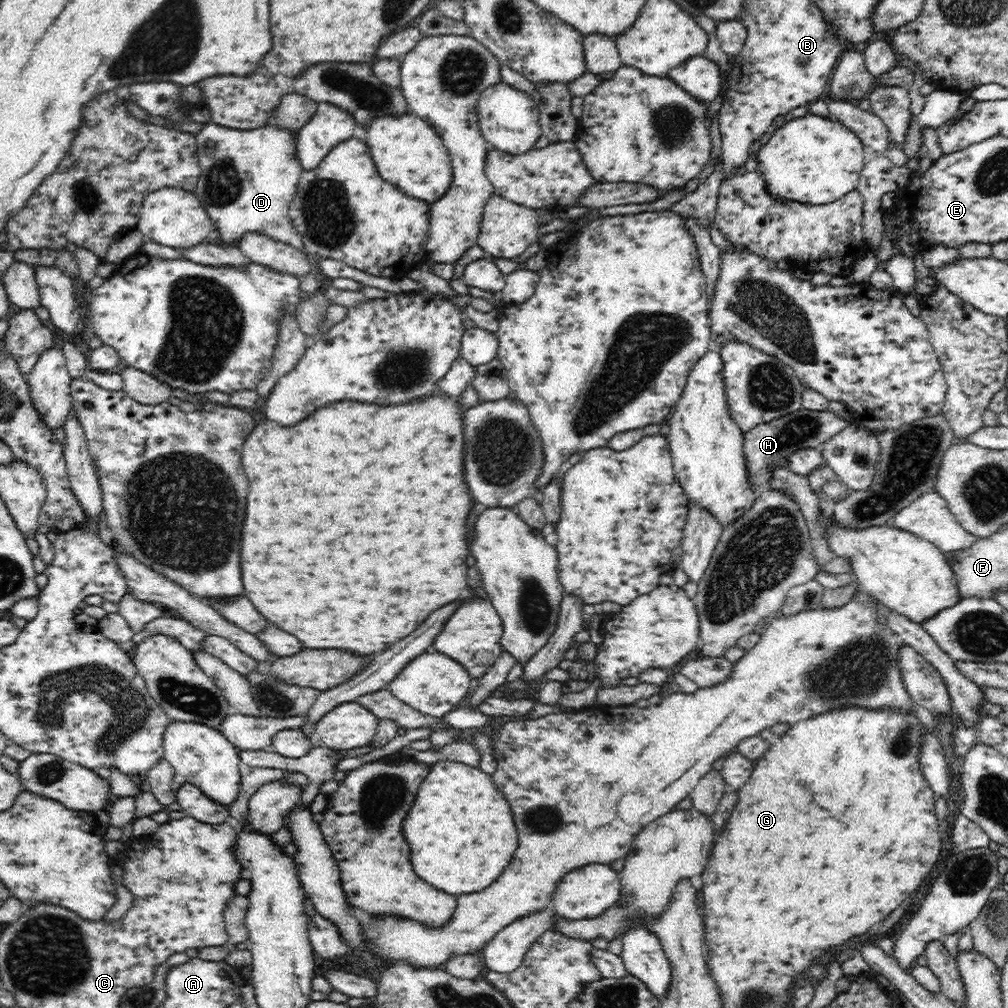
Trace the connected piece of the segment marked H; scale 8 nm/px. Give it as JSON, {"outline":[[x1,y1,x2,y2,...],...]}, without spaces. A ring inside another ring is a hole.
{"outline":[[804,407,786,416,755,426,743,434,750,484,755,488,766,488,768,478,772,474,770,469,774,466,787,467,787,458,792,452,798,449,817,449,846,427,846,421,830,410,808,410]]}

